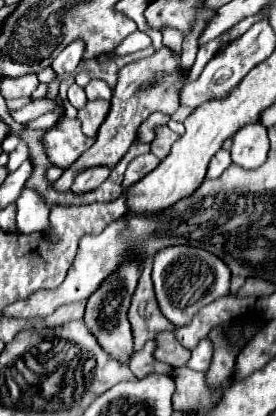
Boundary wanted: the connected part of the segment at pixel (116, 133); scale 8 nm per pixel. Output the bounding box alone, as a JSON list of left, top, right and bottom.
[55,46,187,190]

